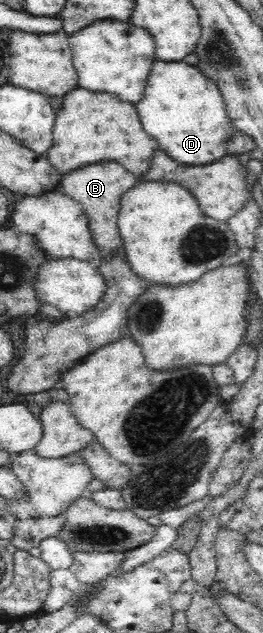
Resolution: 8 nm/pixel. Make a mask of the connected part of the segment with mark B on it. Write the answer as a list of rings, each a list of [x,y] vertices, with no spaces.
[[[105,162],[91,166],[83,166],[81,169],[67,173],[62,178],[59,191],[83,207],[87,215],[88,228],[91,229],[91,238],[95,241],[96,249],[104,257],[111,256],[115,250],[123,246],[123,237],[119,234],[118,214],[120,211],[120,202],[123,194],[129,192],[136,186],[138,177],[127,171],[119,162]]]

